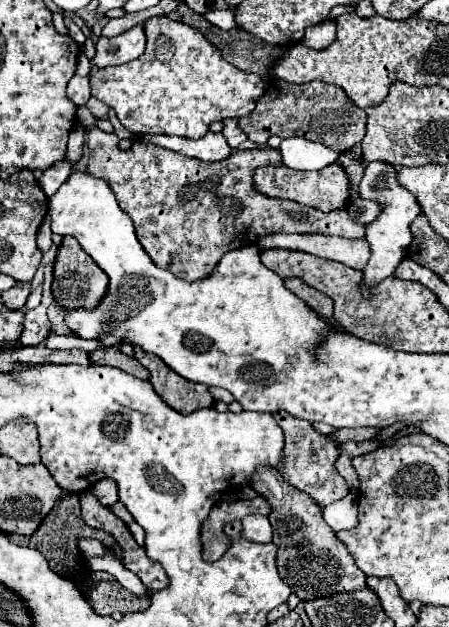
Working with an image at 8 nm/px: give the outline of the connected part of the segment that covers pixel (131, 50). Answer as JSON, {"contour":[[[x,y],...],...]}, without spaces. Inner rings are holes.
{"contour":[[[134,26],[114,38],[98,38],[96,56],[90,60],[96,68],[124,64],[142,56],[146,36],[142,26]]]}

